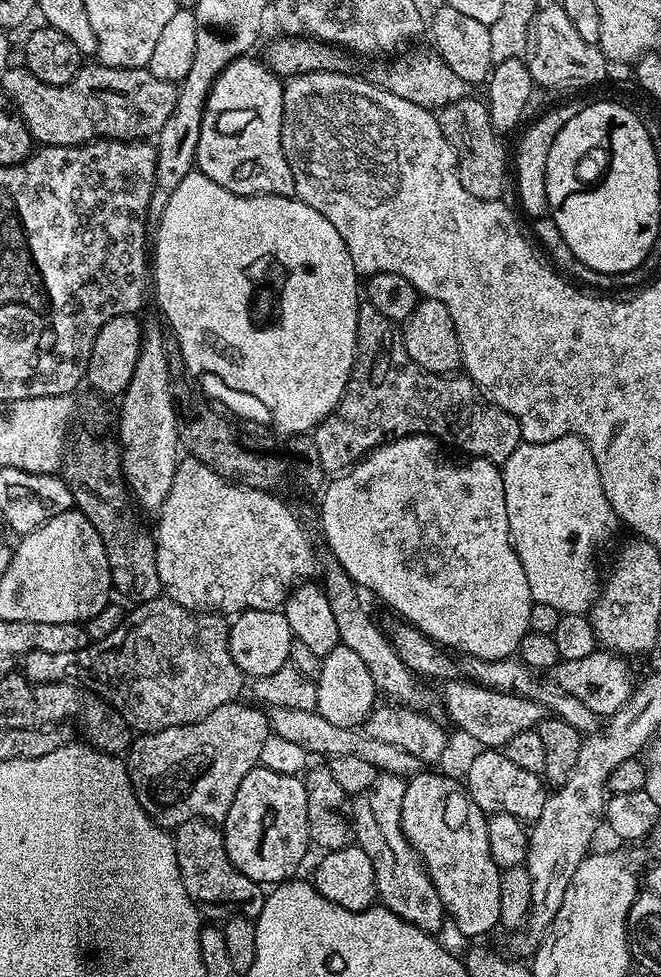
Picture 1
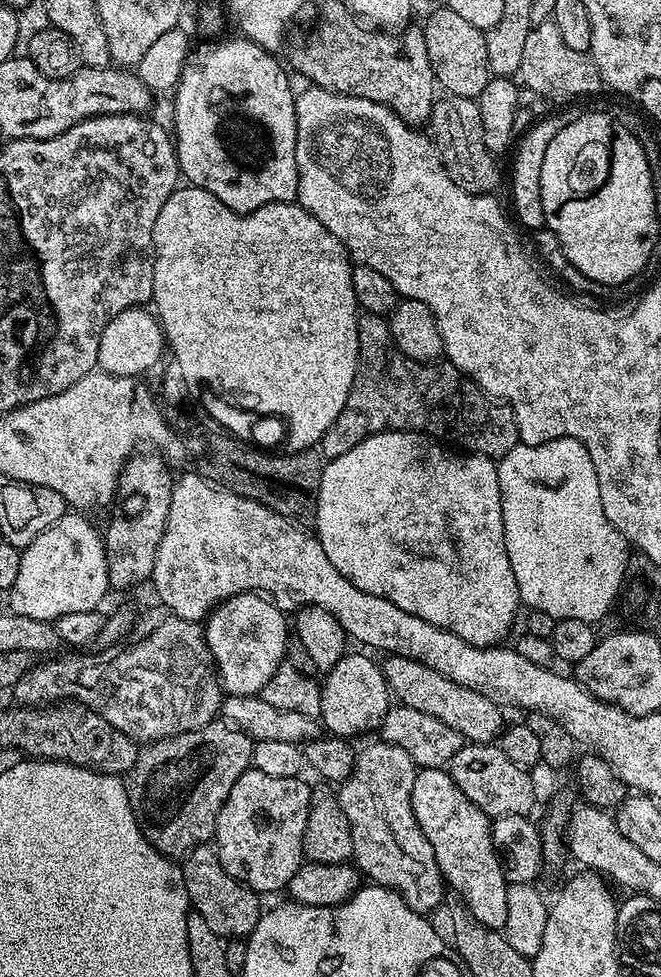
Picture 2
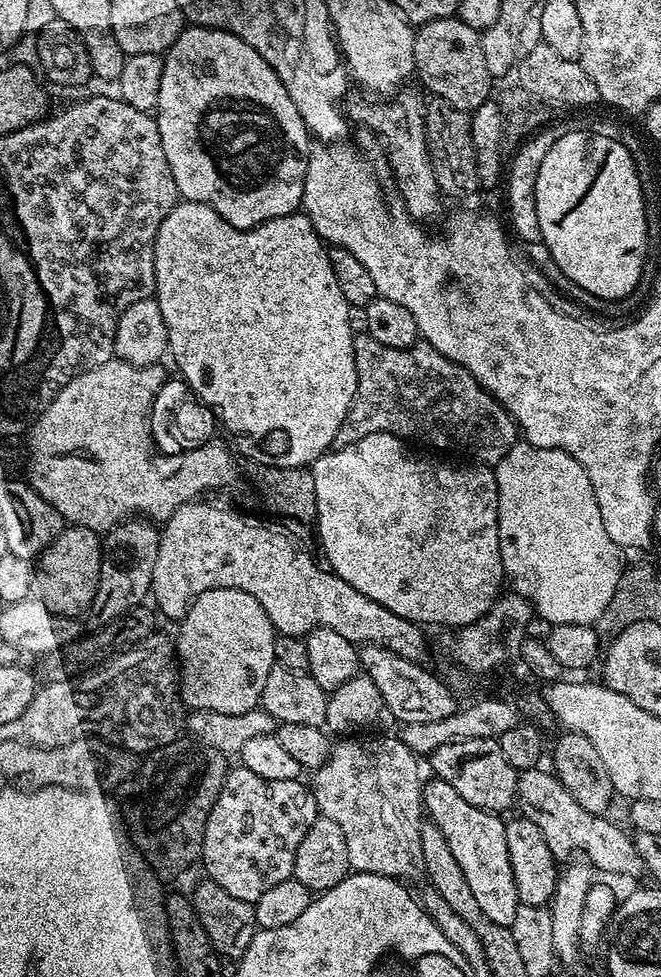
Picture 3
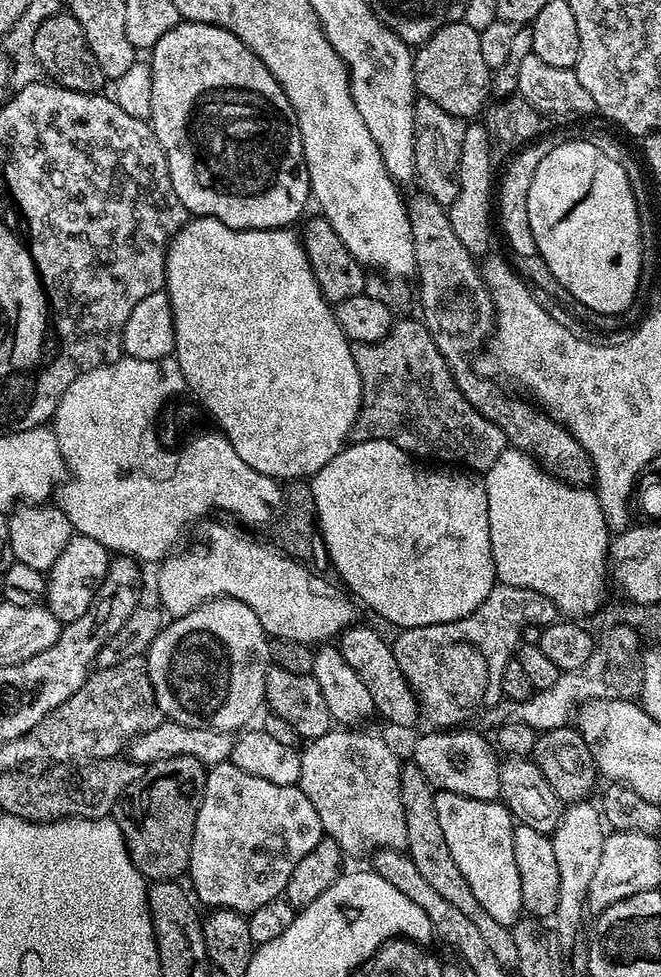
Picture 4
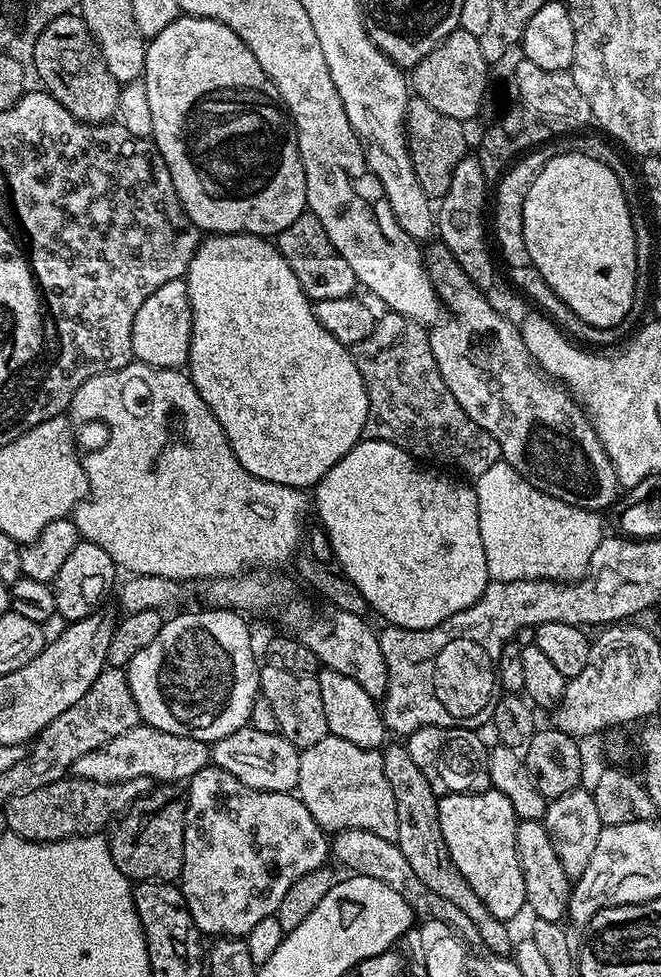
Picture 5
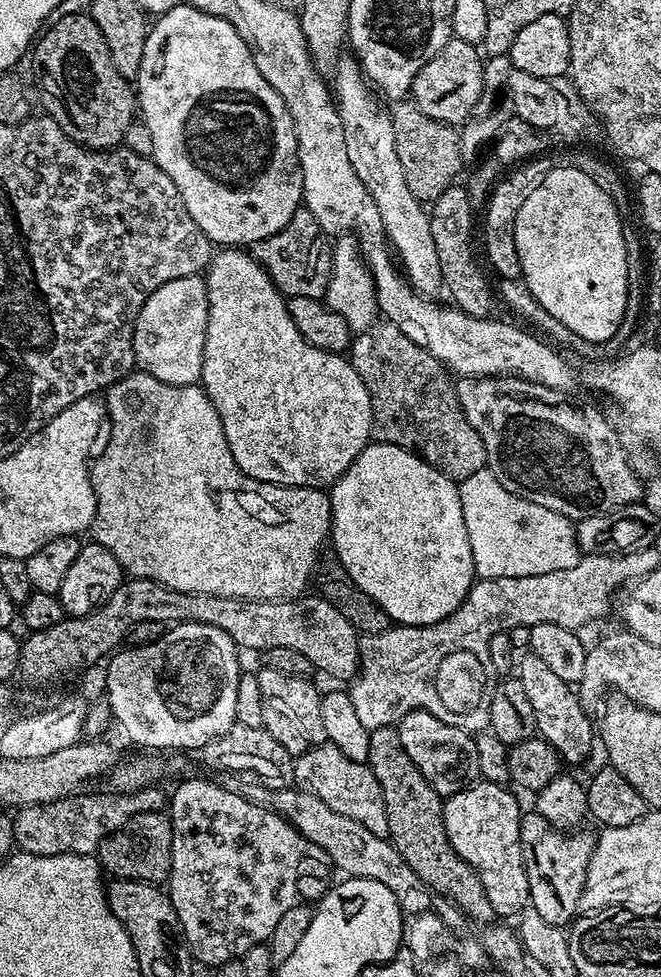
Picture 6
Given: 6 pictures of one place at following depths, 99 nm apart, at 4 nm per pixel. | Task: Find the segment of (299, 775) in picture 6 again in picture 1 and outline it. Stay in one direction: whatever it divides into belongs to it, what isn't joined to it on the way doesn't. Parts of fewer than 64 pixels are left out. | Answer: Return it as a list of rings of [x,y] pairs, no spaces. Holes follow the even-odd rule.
[[[381,772],[367,790],[351,801],[354,840],[362,850],[366,850],[366,854],[370,854],[370,862],[374,862],[374,882],[379,903],[418,930],[436,934],[444,920],[446,924],[444,903],[442,898],[438,898],[438,890],[420,861],[419,854],[412,849],[411,842],[402,830],[405,783],[403,776]]]

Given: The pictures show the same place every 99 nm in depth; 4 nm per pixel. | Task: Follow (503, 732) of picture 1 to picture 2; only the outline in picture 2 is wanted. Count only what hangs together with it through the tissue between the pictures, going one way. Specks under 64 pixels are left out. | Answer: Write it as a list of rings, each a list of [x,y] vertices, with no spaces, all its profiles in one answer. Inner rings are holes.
[[[392,654],[385,660],[388,661],[383,661],[382,669],[388,690],[401,705],[422,710],[422,714],[430,714],[430,718],[442,718],[446,726],[454,726],[465,741],[474,744],[490,744],[499,737],[506,724],[500,717],[501,705],[490,702],[490,698],[478,694],[478,690],[458,686],[458,682],[450,682],[450,678],[405,656]]]

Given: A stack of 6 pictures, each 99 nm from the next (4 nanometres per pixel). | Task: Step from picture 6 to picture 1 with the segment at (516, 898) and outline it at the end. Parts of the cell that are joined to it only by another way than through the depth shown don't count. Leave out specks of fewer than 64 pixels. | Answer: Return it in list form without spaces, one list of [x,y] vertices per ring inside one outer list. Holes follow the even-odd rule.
[[[421,770],[404,785],[402,798],[402,830],[412,844],[412,849],[420,856],[428,876],[442,898],[444,911],[456,923],[456,928],[464,936],[484,936],[492,927],[500,924],[500,889],[501,869],[496,867],[490,854],[490,838],[486,838],[488,816],[472,801],[472,797],[456,780],[443,776],[440,772]]]

